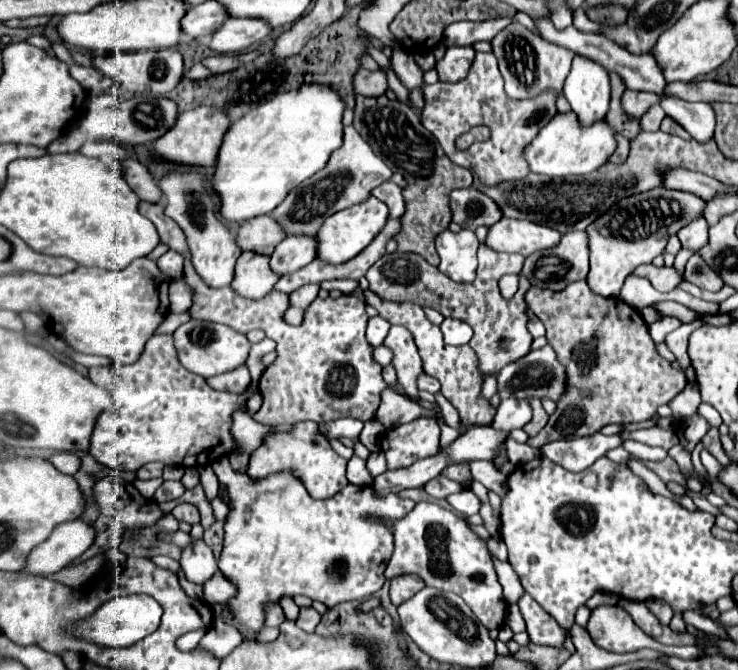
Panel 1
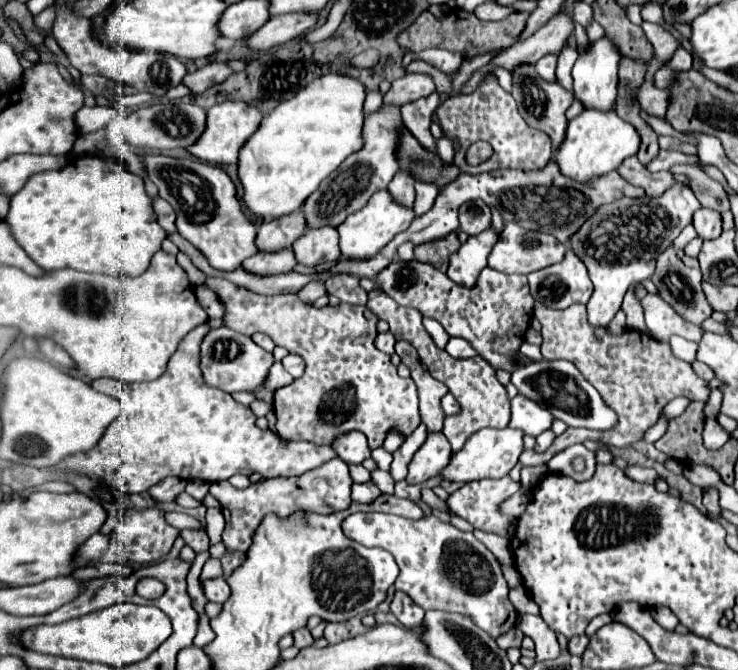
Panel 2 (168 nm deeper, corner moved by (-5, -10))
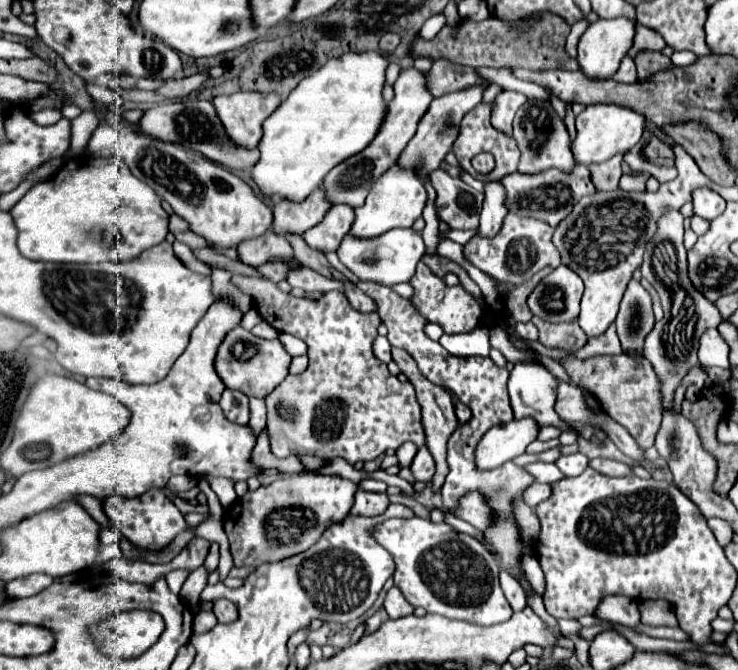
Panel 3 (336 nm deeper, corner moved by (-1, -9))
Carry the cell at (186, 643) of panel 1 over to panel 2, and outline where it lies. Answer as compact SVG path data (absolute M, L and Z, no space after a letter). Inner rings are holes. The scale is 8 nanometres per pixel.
M199 614L199 630L197 630L197 636L193 638L193 644L203 648L205 644L211 642L211 638L215 638L211 626L209 626L209 618L205 614Z

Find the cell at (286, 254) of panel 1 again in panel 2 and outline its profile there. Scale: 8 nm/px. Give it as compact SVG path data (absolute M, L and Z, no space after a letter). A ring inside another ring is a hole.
M333 226L309 228L293 244L293 252L297 256L297 262L305 264L305 266L317 266L317 264L341 258L337 228L333 228Z

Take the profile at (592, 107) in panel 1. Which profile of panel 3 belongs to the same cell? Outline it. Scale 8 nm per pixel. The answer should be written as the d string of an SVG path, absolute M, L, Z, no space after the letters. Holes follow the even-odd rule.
M617 17L617 19L599 19L599 21L595 21L581 35L581 41L579 41L579 49L577 49L579 71L587 79L611 79L615 75L615 71L619 69L621 59L631 49L633 35L635 35L635 21L633 19Z

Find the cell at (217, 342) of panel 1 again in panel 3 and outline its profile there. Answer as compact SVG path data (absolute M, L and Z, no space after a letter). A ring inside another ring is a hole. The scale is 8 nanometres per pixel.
M235 327L225 335L225 339L221 341L221 345L217 349L215 371L227 389L247 391L249 397L253 395L253 397L265 399L267 391L273 391L287 377L289 361L291 361L291 355L285 353L279 339L265 341L265 339L251 335L249 331L241 329L241 327Z

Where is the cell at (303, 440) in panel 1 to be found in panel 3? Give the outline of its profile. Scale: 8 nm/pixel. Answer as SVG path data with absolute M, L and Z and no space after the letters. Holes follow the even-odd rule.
M303 473L277 479L267 487L237 497L223 515L223 527L235 567L257 567L263 561L279 561L309 549L327 525L341 521L349 513L355 491L357 485L339 475Z

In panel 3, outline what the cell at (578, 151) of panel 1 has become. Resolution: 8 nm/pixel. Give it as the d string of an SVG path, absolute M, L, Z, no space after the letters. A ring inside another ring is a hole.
M587 105L587 109L577 115L577 135L573 139L575 161L583 165L593 165L603 163L617 153L623 155L641 141L643 129L645 119L629 109L617 105Z

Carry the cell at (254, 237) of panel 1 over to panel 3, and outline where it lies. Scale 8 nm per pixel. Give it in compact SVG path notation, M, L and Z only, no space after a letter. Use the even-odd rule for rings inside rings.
M315 189L315 193L311 193L311 197L303 199L301 203L277 201L273 205L271 231L277 235L285 235L285 233L303 235L307 229L317 225L329 209L331 205L327 203L323 189Z

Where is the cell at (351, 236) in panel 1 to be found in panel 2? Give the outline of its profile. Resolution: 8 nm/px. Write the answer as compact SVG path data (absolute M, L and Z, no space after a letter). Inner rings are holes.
M389 190L375 192L363 210L351 214L337 228L339 236L341 236L341 252L343 252L343 256L345 258L355 258L355 260L365 260L365 258L375 256L389 240L393 240L393 236L397 236L399 232L407 230L407 226L411 226L413 218L415 218L415 210L395 202L395 198L391 198Z

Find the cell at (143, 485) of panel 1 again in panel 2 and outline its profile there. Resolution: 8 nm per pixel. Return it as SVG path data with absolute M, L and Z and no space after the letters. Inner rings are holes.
M166 512L165 520L175 528L182 529L203 529L203 526L193 517L184 513Z

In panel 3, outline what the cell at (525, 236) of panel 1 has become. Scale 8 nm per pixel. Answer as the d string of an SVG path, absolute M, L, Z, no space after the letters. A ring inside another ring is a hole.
M507 213L503 229L493 239L473 237L465 245L465 257L483 273L495 277L497 281L511 281L519 285L521 281L533 277L543 267L557 267L561 263L559 251L551 241L553 229L543 225L543 221L535 221L531 217L517 217L515 213Z

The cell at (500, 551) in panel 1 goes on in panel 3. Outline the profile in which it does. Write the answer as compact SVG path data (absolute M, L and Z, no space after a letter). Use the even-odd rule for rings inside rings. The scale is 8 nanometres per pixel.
M501 571L501 589L503 589L507 601L513 605L513 611L519 611L519 609L523 609L527 605L521 585L507 571Z

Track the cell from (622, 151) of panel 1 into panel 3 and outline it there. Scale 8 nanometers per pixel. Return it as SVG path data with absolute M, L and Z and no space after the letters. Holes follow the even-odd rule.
M615 155L613 159L605 161L603 165L591 165L591 179L595 181L599 191L615 189L621 175L623 175L623 155Z

